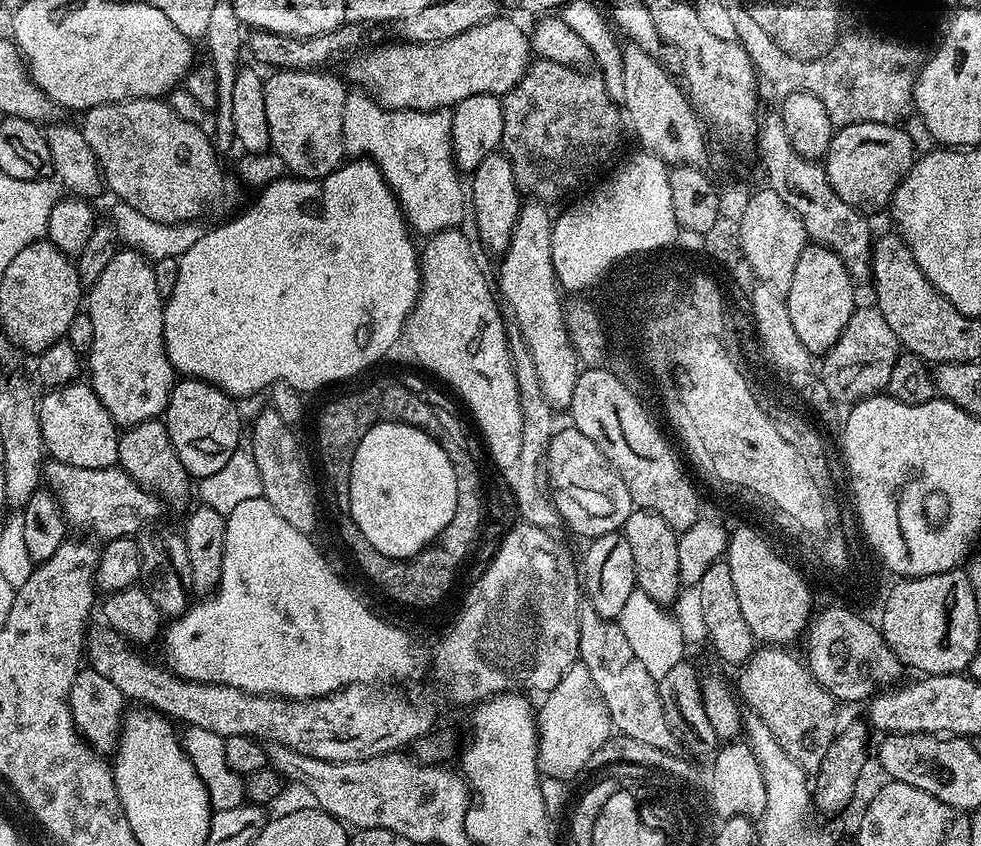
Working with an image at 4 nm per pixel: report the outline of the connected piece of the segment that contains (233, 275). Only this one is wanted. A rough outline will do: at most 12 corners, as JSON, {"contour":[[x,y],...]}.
{"contour":[[378,166],[261,187],[164,349],[233,398],[366,371],[420,297]]}

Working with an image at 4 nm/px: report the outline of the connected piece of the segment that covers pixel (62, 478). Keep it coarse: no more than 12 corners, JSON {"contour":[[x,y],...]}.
{"contour":[[49,459],[42,480],[73,529],[135,537],[162,501],[123,468]]}

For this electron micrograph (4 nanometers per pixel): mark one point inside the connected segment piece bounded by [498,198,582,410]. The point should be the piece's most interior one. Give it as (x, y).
(528, 281)

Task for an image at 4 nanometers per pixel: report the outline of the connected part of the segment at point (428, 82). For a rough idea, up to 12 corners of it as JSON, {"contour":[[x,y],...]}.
{"contour":[[504,14],[347,61],[381,108],[503,97],[530,63]]}

